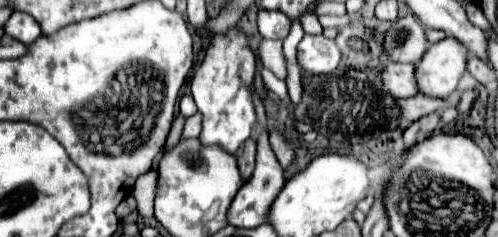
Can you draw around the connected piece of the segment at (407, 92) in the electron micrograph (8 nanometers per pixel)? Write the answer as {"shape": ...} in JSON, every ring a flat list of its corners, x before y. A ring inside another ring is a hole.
{"shape":[[395,62,383,66,383,72,379,74,381,78,379,92,383,96,393,96,393,98,407,98,417,94,413,68,415,66,411,64,395,64]]}

